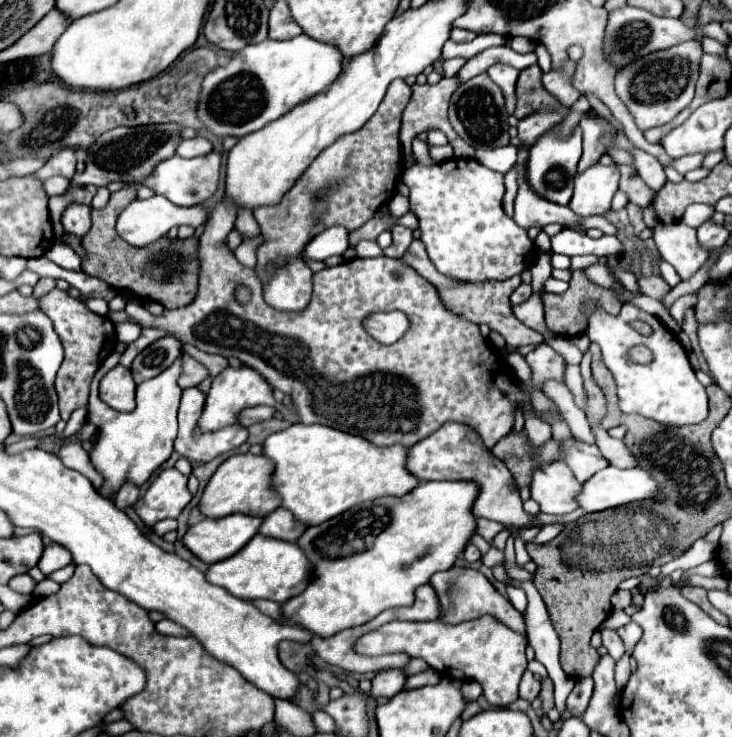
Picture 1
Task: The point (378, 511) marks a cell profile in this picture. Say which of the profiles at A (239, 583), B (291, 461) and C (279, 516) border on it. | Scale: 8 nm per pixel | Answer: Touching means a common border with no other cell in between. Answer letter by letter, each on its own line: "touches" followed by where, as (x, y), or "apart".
A: touches (312, 573)
B: touches (365, 501)
C: touches (302, 534)

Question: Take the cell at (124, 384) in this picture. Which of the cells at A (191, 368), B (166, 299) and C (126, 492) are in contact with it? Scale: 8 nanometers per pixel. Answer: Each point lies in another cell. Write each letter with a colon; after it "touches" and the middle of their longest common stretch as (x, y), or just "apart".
A: apart
B: apart
C: apart

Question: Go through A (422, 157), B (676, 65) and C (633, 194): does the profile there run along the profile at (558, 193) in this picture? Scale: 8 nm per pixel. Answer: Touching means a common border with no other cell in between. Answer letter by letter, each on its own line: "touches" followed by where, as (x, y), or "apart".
A: apart
B: apart
C: apart

